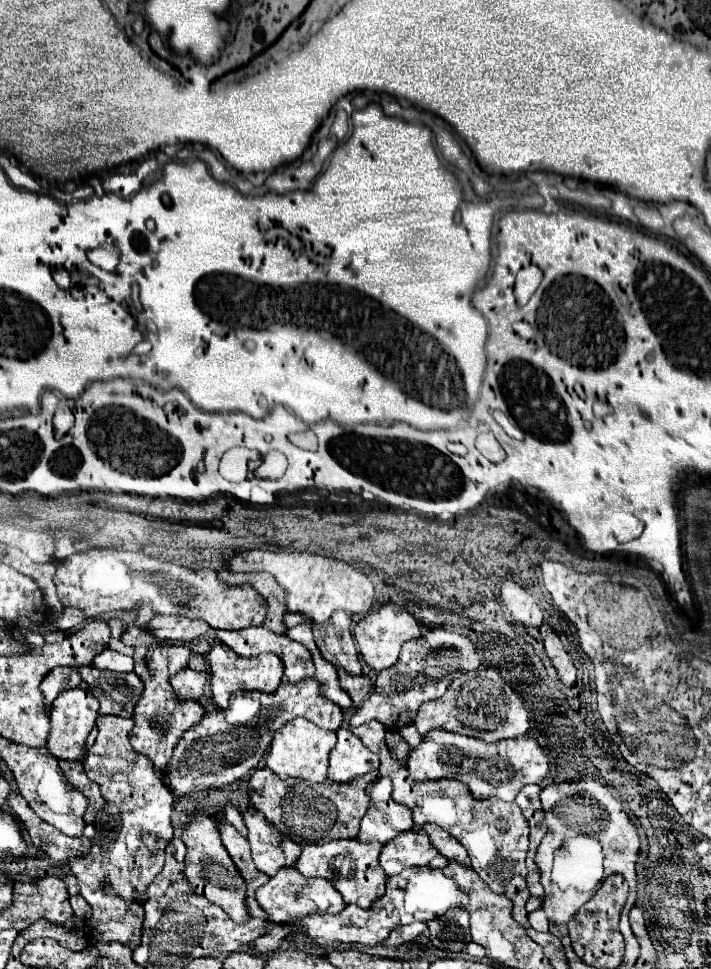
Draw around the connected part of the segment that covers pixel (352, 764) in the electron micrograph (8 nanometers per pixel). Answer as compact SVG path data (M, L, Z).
M340 728L338 744L330 752L330 766L328 766L328 780L342 784L352 782L368 772L378 772L380 760L374 752L364 748L358 736L354 736L348 728Z

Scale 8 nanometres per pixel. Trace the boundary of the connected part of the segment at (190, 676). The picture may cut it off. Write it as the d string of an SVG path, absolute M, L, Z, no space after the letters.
M188 668L172 676L170 684L178 700L200 700L204 696L204 684L208 682L206 672L192 672Z

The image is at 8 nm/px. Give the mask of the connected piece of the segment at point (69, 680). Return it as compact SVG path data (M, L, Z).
M64 666L64 668L54 668L52 672L48 672L48 676L44 678L44 682L40 684L40 690L44 692L46 704L50 706L52 700L66 688L76 688L80 686L80 668L72 668L72 666Z

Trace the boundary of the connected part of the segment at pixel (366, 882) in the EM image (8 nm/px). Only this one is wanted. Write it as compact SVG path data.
M334 840L328 844L308 844L302 848L296 868L308 878L320 876L332 882L334 888L338 888L338 892L342 894L346 904L370 908L384 894L384 888L386 888L386 874L378 864L380 850L382 846L376 840L368 844L362 844L358 840Z

